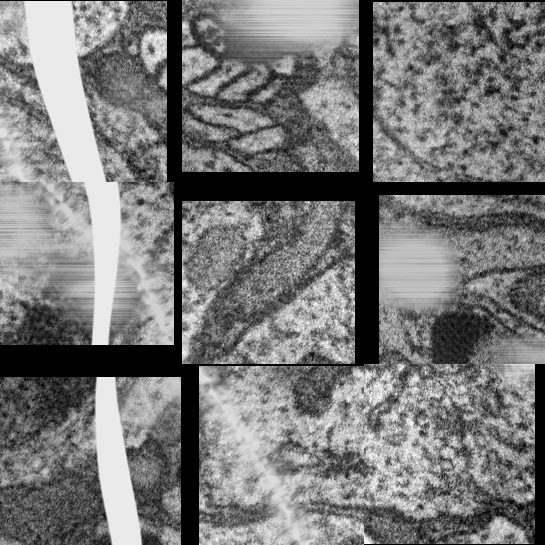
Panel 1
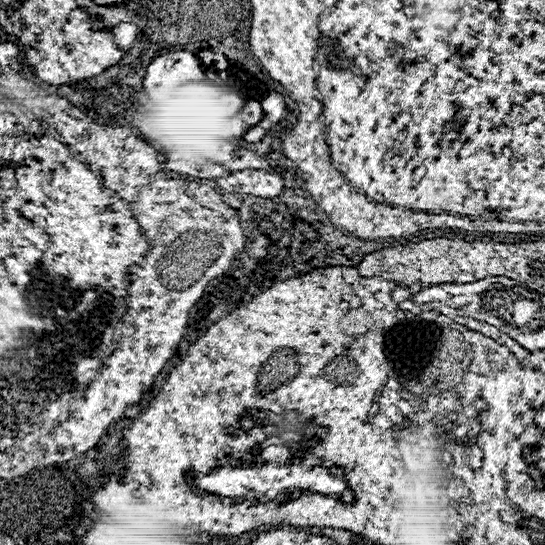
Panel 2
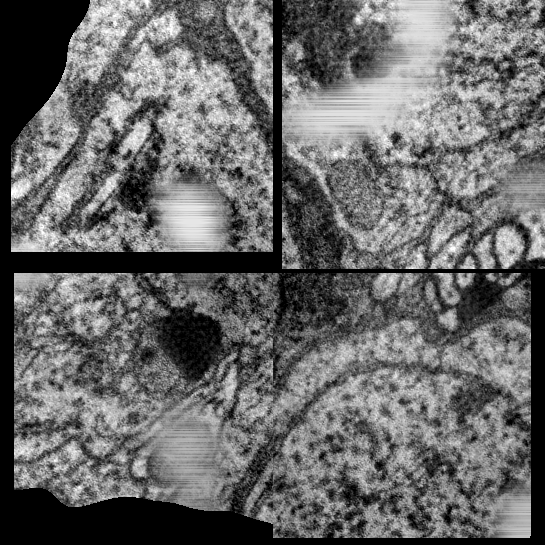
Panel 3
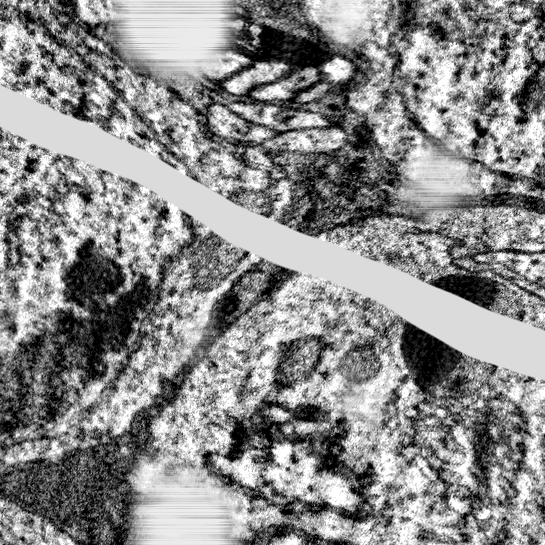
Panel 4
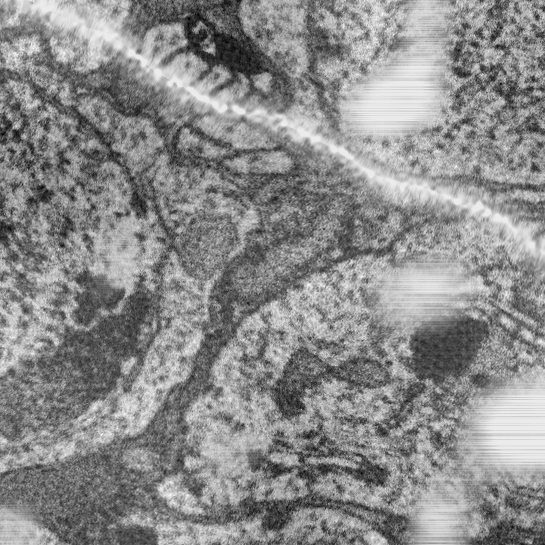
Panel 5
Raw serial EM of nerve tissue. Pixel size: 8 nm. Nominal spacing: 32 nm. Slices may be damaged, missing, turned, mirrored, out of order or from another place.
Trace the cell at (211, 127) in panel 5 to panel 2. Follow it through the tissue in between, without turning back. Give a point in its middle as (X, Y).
(232, 157)

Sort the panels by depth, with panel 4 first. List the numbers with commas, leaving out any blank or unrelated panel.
4, 2, 3, 5, 1

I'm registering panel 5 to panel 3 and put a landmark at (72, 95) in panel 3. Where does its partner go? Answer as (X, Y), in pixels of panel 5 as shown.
(275, 534)

